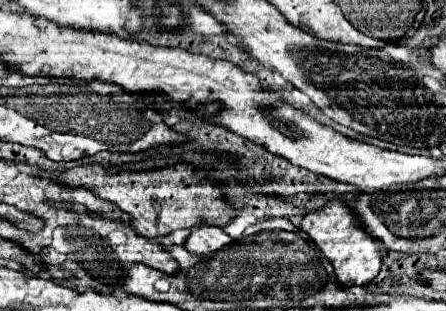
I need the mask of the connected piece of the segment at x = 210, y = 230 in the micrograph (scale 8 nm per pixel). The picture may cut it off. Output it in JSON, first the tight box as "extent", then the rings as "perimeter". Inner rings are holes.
{"extent":[186,225,232,257],"perimeter":[[[200,225],[196,229],[192,229],[188,241],[186,241],[186,249],[194,255],[202,255],[202,257],[210,257],[214,251],[230,245],[232,239],[220,229],[220,227],[212,227],[212,225]]]}

